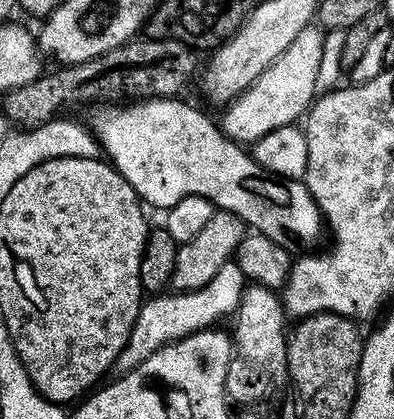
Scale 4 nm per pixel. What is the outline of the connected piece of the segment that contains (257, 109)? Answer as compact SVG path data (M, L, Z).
M309 25L294 37L294 41L237 99L225 108L221 128L228 138L239 143L253 143L268 132L295 124L317 98L315 79L322 59L325 32L319 26Z

